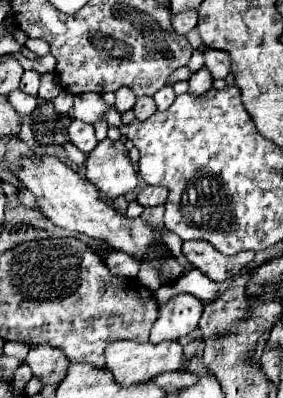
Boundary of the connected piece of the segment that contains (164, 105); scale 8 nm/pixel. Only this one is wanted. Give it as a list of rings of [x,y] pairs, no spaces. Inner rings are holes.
[[[161,87],[155,95],[153,95],[153,99],[155,99],[155,103],[157,103],[157,109],[159,111],[165,111],[165,109],[169,109],[171,107],[171,103],[175,101],[175,91],[173,91],[173,87]]]

